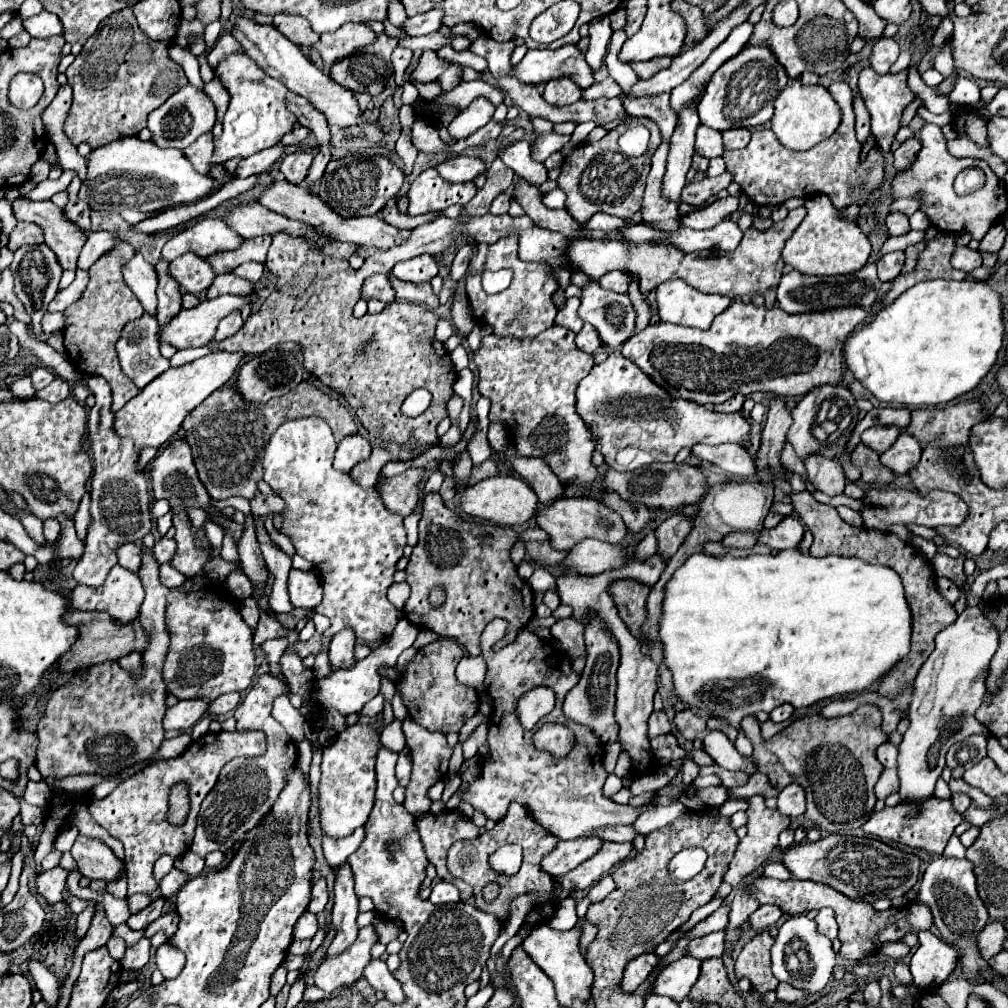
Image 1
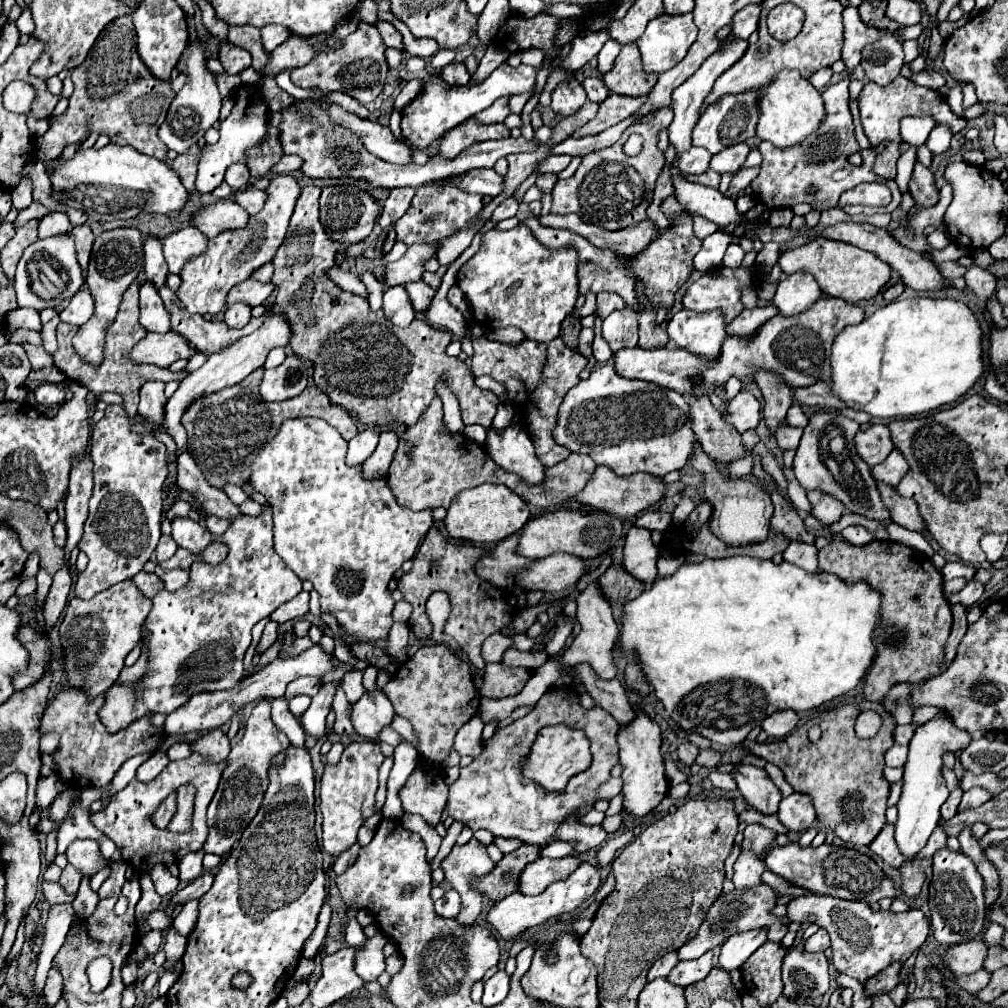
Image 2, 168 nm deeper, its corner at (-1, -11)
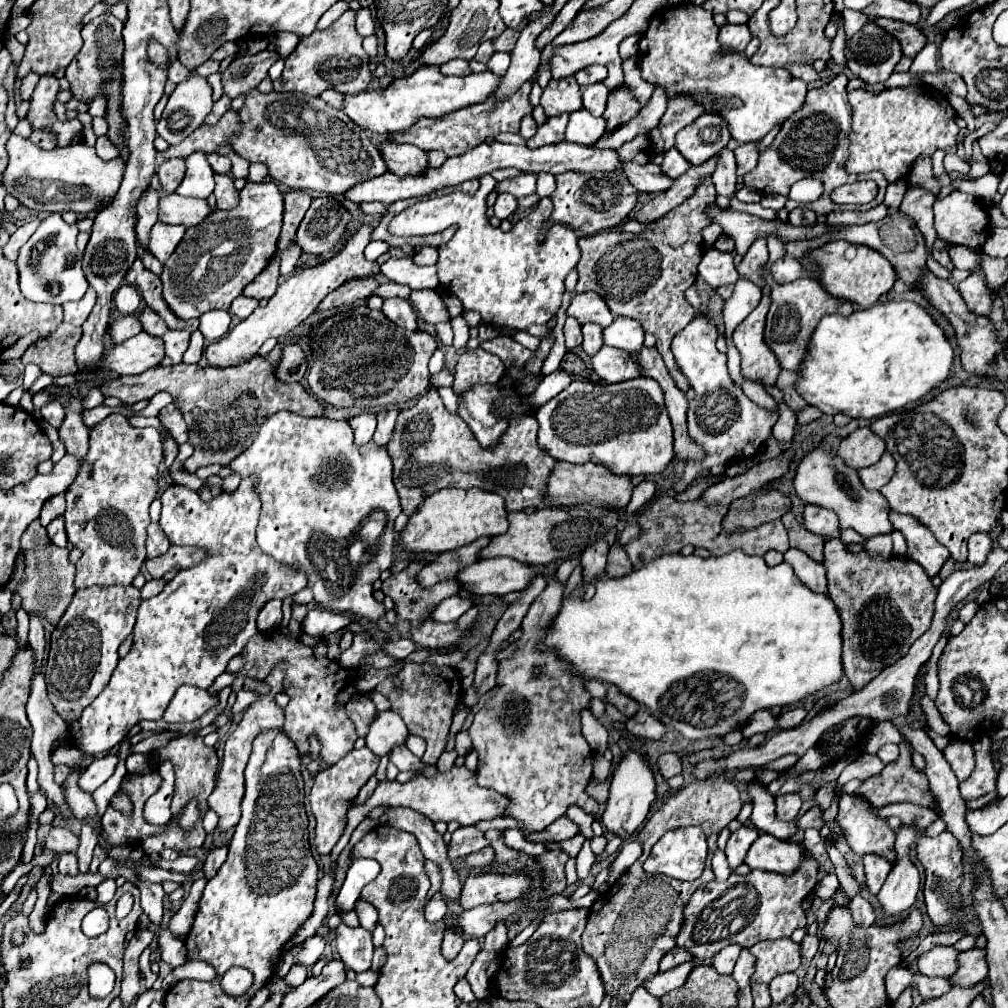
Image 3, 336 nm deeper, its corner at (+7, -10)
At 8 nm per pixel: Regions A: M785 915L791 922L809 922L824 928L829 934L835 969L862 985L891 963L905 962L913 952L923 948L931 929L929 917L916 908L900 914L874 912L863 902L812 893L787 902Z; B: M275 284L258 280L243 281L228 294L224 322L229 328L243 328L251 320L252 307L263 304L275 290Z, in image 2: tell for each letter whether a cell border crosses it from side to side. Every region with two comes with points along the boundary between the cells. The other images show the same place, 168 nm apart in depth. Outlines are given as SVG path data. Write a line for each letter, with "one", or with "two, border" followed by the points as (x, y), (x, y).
A: one
B: two, border (252, 306), (239, 301), (226, 307)

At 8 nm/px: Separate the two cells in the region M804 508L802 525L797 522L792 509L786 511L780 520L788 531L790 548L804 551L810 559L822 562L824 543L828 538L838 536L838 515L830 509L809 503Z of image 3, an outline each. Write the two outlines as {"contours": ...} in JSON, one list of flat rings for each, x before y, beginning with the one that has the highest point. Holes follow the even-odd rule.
{"contours":[[[807,503,803,511,803,526,817,536,834,538,840,530,834,511]],[[792,509,786,511,782,517,781,522,785,526,785,530,788,531,788,539,790,542,790,548,804,551,810,559,814,561,822,562,824,559,824,543,826,543,826,537,817,536,808,529,797,522,795,515,793,515]]]}

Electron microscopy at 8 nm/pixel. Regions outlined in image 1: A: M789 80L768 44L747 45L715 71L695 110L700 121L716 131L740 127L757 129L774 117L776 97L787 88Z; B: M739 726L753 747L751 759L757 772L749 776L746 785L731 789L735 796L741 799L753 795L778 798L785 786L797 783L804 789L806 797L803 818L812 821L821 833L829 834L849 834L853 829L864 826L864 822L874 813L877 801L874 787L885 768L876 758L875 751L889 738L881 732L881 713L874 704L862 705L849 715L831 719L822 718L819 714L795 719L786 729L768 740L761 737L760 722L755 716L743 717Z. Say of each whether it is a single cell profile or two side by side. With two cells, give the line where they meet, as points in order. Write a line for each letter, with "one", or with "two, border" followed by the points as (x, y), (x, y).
A: one
B: two, border (757, 772), (761, 772), (779, 791)

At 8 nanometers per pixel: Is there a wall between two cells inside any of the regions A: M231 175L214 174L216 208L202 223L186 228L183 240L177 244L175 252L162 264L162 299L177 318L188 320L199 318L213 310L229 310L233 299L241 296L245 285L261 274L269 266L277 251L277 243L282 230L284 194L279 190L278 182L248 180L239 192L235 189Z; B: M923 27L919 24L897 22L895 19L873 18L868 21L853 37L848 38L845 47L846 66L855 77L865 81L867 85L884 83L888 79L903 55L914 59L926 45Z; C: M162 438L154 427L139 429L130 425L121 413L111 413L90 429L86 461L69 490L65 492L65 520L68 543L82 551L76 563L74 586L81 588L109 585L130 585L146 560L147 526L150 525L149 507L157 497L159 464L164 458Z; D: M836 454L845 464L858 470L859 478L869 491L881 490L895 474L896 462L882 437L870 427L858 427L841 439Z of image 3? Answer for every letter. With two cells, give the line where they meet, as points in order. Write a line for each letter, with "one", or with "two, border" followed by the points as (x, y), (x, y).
A: two, border (240, 192), (240, 200), (234, 207), (228, 209), (215, 208)
B: two, border (868, 21), (886, 30), (901, 45), (903, 54)
C: one
D: two, border (885, 449), (874, 463), (858, 470)

